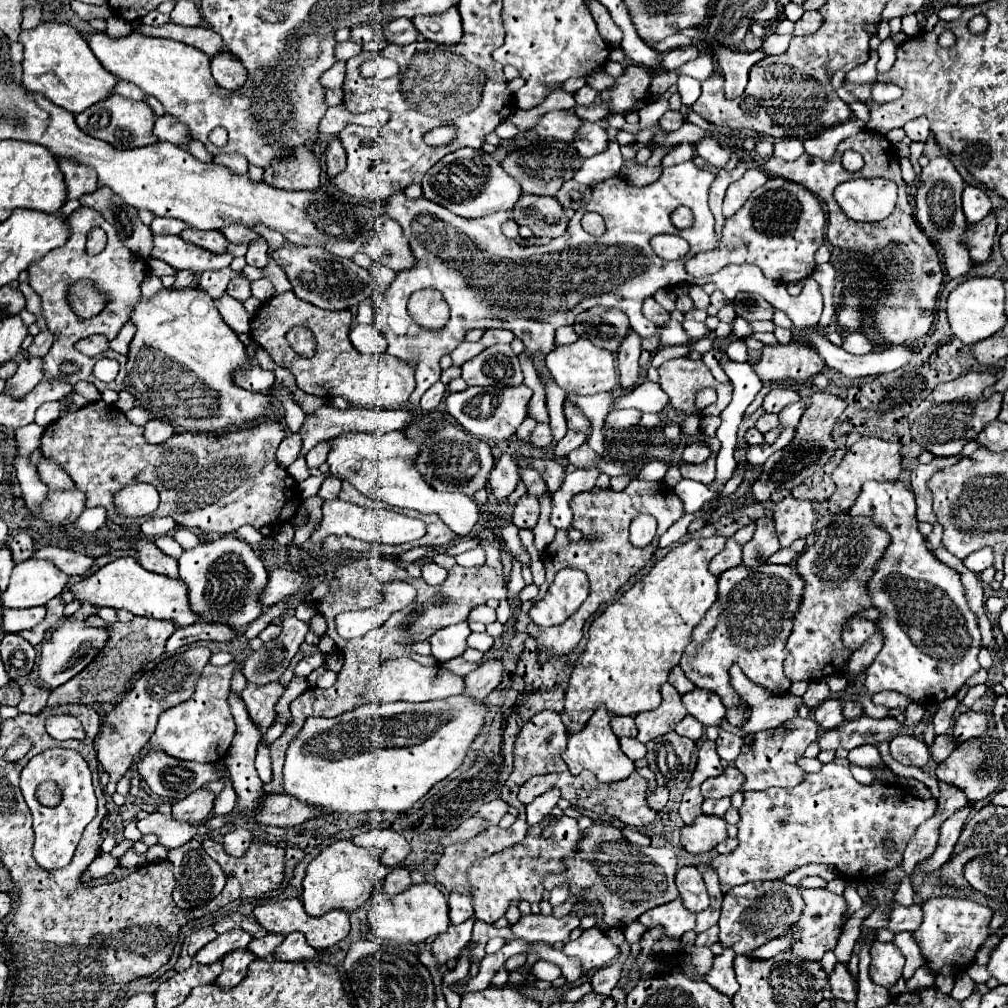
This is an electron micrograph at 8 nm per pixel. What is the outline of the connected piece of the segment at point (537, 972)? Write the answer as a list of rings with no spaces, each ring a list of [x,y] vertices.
[[[536,961],[534,967],[532,967],[532,973],[534,973],[536,979],[540,979],[540,981],[548,981],[548,983],[562,975],[560,969],[558,969],[558,965],[548,963],[548,961]]]

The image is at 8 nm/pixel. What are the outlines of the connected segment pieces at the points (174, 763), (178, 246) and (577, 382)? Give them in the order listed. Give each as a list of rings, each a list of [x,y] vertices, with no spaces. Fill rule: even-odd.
[[[150,749],[150,753],[140,757],[136,761],[136,771],[152,793],[172,799],[188,797],[204,783],[218,779],[214,765],[180,761],[166,755],[162,749]]]
[[[154,237],[152,257],[166,261],[174,269],[190,269],[194,271],[194,275],[200,275],[206,270],[224,269],[234,259],[228,253],[208,253],[206,249],[186,243],[180,237]]]
[[[578,339],[576,343],[570,345],[556,345],[548,357],[546,357],[546,367],[552,373],[554,381],[566,391],[566,393],[576,393],[576,395],[596,395],[604,391],[612,391],[614,385],[618,383],[616,375],[616,363],[614,355],[606,349],[594,347],[586,339]]]

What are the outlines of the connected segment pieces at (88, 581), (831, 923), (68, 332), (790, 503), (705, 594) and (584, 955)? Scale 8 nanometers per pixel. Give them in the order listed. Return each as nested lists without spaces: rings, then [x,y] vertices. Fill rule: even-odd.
[[[120,557],[96,573],[88,575],[84,581],[70,587],[78,601],[94,603],[98,607],[112,607],[112,609],[126,609],[132,615],[152,617],[152,619],[170,619],[176,625],[194,625],[198,617],[190,613],[190,605],[186,601],[186,585],[180,579],[162,577],[156,573],[146,571],[134,557]]]
[[[802,889],[802,899],[806,903],[802,911],[802,921],[798,921],[798,925],[790,929],[790,933],[786,935],[794,937],[794,943],[790,949],[798,955],[798,959],[816,961],[816,959],[822,959],[824,951],[836,947],[836,939],[842,931],[842,915],[846,911],[846,901],[844,897],[828,889]]]
[[[78,207],[70,217],[66,217],[66,223],[70,225],[70,237],[66,241],[66,245],[46,253],[40,261],[36,261],[34,265],[30,265],[28,273],[30,273],[30,287],[42,297],[42,307],[44,307],[44,317],[46,317],[46,323],[48,323],[48,329],[50,333],[54,335],[54,345],[50,349],[50,353],[46,353],[42,357],[42,365],[44,365],[44,381],[66,381],[70,385],[76,385],[78,381],[90,381],[94,383],[100,391],[106,391],[106,389],[114,389],[114,391],[122,391],[124,389],[124,377],[126,377],[126,357],[108,349],[104,353],[100,353],[98,357],[84,357],[80,351],[74,349],[74,343],[82,337],[88,337],[88,335],[94,335],[94,333],[102,333],[108,337],[108,341],[112,341],[118,331],[122,329],[122,325],[130,319],[136,303],[140,301],[140,283],[142,279],[148,275],[148,267],[146,267],[146,261],[136,257],[134,253],[130,253],[120,241],[118,241],[118,235],[114,231],[114,227],[108,225],[108,221],[98,215],[94,209],[90,207]],[[92,227],[102,227],[108,235],[108,245],[102,253],[90,257],[86,253],[86,237],[90,233]],[[82,279],[92,279],[98,293],[102,293],[106,297],[106,307],[94,315],[92,319],[82,319],[78,317],[70,303],[68,303],[68,293],[70,293],[70,285],[74,285],[76,281],[82,281]],[[102,357],[112,357],[120,363],[120,373],[118,377],[112,381],[112,383],[102,383],[98,381],[94,375],[92,375],[92,369],[94,369],[94,363]],[[62,361],[74,361],[80,365],[80,371],[70,375],[70,377],[64,377],[58,369],[58,365]]]
[[[792,495],[774,505],[774,523],[782,547],[788,547],[798,537],[808,537],[814,531],[814,503],[800,501]]]
[[[714,535],[672,547],[648,575],[592,621],[586,651],[578,657],[566,689],[562,721],[568,733],[582,729],[598,705],[606,705],[614,715],[632,717],[660,705],[660,685],[666,683],[670,669],[678,665],[694,625],[716,601],[718,577],[710,573],[708,563],[714,553],[724,549],[724,543],[726,537]]]
[[[598,927],[584,929],[576,941],[568,941],[562,949],[568,957],[576,957],[582,961],[582,971],[590,973],[600,967],[606,967],[618,955],[618,947],[612,945],[610,939]]]

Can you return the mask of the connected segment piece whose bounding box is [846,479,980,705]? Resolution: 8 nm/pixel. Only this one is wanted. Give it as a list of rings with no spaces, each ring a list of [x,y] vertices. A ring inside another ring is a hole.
[[[900,479],[896,481],[868,481],[864,483],[856,503],[846,511],[850,517],[866,517],[876,527],[884,529],[890,535],[890,545],[884,555],[876,561],[874,575],[870,577],[866,589],[872,599],[872,605],[880,611],[876,627],[884,635],[884,647],[876,655],[876,663],[870,665],[864,673],[864,689],[868,695],[880,691],[896,691],[910,697],[918,705],[942,703],[954,697],[960,687],[980,669],[978,651],[980,651],[980,629],[976,615],[970,611],[964,587],[960,583],[960,573],[940,563],[926,547],[924,537],[918,533],[916,521],[916,501],[914,493]]]

